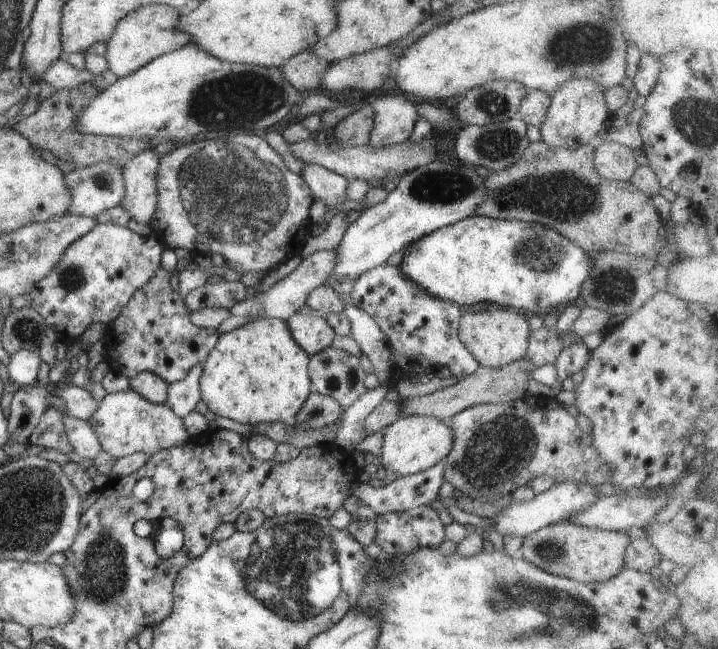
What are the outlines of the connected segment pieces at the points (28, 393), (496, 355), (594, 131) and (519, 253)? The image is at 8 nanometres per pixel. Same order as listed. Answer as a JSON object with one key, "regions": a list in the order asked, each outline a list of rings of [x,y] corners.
{"regions":[[[[41,362],[38,377],[33,386],[26,390],[17,390],[10,401],[9,418],[7,422],[8,438],[17,444],[27,445],[29,435],[47,407],[47,373],[50,366]]],[[[495,308],[491,312],[463,312],[459,318],[457,336],[480,367],[503,367],[520,360],[526,354],[530,334],[526,318],[507,308]]],[[[572,78],[550,94],[550,103],[538,130],[541,141],[561,149],[575,149],[590,142],[603,130],[608,112],[603,100],[604,90],[589,78]]],[[[472,214],[408,244],[403,248],[403,256],[397,268],[407,280],[427,290],[427,294],[460,308],[477,302],[492,302],[503,307],[525,310],[529,315],[544,315],[557,306],[560,309],[578,302],[581,284],[593,266],[590,254],[564,235],[538,223],[505,221]]]]}

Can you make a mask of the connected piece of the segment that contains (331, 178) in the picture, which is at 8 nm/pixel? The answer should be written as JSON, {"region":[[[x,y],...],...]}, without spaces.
{"region":[[[301,162],[299,178],[309,186],[313,198],[323,202],[329,210],[347,206],[345,202],[345,188],[348,180],[317,164]]]}

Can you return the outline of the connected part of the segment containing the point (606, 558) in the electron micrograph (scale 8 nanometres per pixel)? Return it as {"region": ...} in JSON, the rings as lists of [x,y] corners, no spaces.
{"region":[[[559,521],[524,538],[518,556],[540,570],[579,583],[599,583],[624,567],[624,551],[629,538],[623,531],[601,531]]]}

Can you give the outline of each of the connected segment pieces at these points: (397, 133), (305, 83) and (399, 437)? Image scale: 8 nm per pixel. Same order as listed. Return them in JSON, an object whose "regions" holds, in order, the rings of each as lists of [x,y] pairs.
{"regions":[[[[374,92],[363,100],[375,112],[367,147],[387,147],[410,138],[418,114],[415,105],[405,101],[403,95],[386,96]]],[[[303,50],[285,60],[279,67],[283,78],[297,91],[317,88],[321,74],[329,68],[329,63],[319,60],[311,50]]],[[[411,415],[398,418],[381,430],[381,450],[376,459],[381,472],[395,472],[405,476],[431,468],[451,452],[453,434],[446,422],[431,416]]]]}

